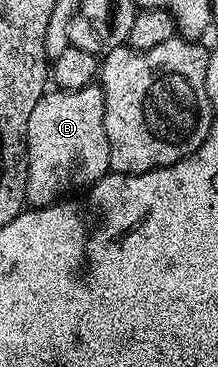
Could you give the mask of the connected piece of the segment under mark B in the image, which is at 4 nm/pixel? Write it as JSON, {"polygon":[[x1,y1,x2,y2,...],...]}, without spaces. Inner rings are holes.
{"polygon":[[92,84,76,90,51,88,44,92,29,116,27,202,35,208,49,206,72,192,94,186,110,170,103,87]]}

